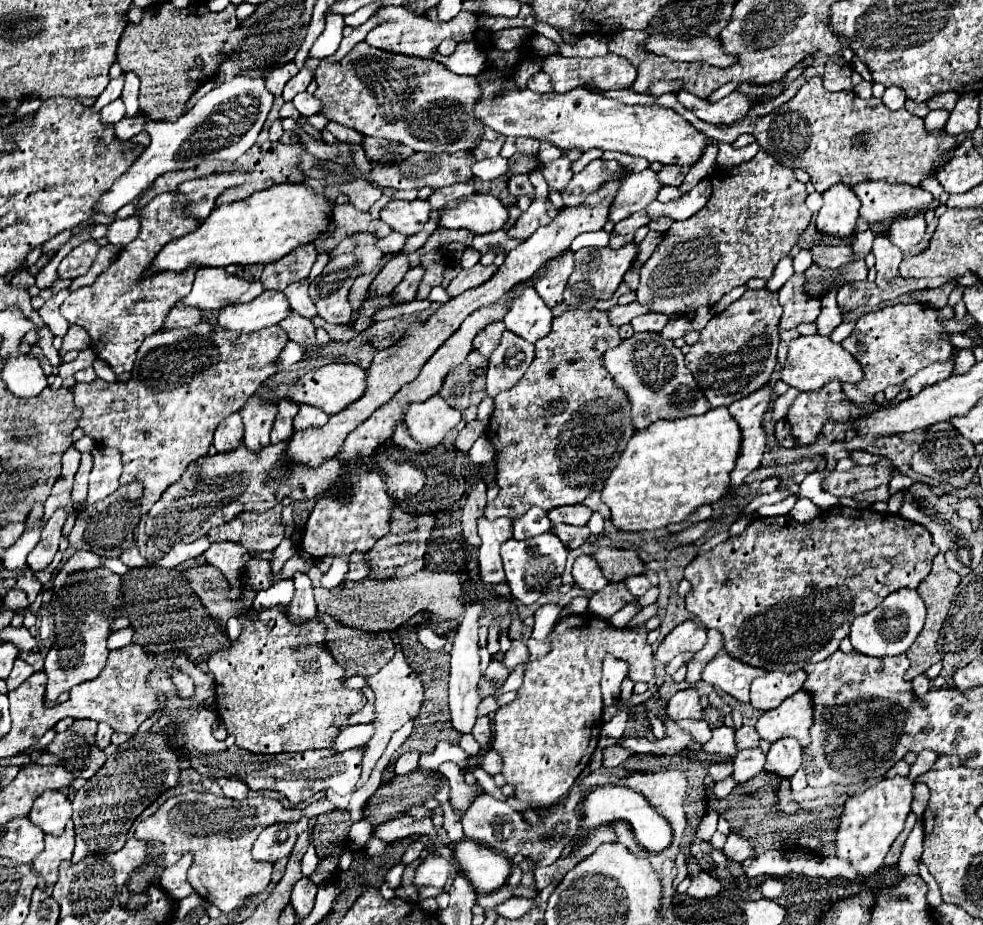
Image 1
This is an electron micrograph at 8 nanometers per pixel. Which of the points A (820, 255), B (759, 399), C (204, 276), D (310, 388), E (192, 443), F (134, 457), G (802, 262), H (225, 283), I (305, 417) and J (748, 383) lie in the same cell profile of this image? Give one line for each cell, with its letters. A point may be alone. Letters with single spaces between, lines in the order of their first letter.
A
B
C H
D
E F
G
I
J

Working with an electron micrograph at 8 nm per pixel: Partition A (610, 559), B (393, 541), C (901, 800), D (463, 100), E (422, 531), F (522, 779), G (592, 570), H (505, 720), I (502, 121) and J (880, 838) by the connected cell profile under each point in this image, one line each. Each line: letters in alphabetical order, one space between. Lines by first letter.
A
B E
C J
D
F H
G
I

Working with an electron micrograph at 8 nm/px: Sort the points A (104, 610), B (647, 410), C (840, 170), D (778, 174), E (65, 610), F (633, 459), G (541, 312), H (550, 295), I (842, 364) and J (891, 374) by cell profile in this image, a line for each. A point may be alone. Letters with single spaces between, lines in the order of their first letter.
A E
B
C
D
F
G
H
I
J

